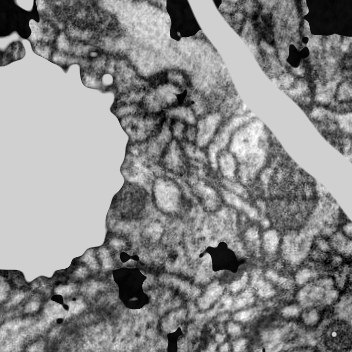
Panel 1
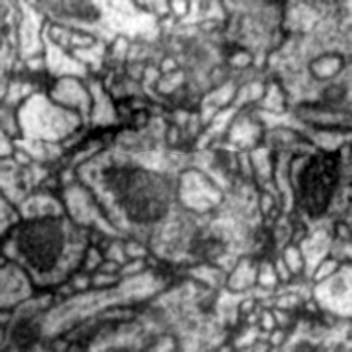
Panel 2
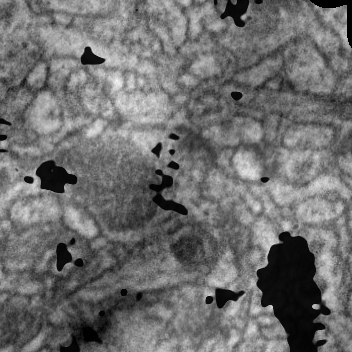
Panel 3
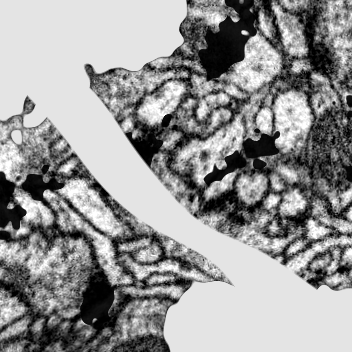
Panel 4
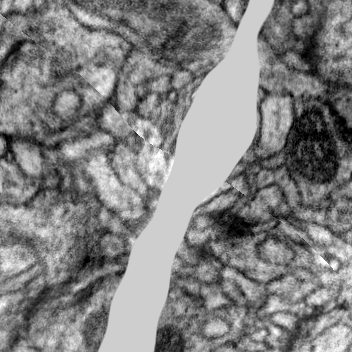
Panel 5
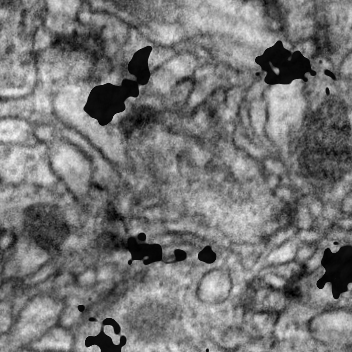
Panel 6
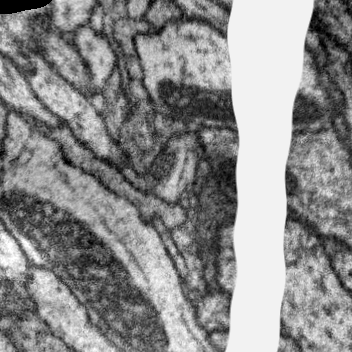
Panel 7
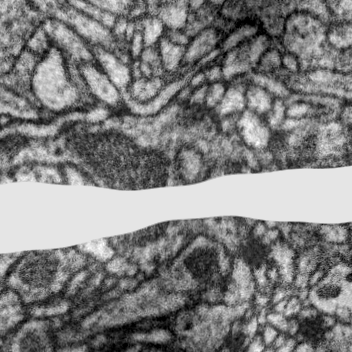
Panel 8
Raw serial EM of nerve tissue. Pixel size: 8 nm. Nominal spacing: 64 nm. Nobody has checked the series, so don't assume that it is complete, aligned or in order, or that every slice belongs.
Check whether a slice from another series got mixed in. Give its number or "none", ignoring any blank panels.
7

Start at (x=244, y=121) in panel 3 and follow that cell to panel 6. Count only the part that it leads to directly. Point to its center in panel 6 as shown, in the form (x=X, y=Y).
(x=286, y=103)

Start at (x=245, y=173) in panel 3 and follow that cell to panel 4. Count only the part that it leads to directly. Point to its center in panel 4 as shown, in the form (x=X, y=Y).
(x=264, y=121)

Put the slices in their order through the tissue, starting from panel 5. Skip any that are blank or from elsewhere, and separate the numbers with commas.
5, 4, 6, 1, 2, 8, 3

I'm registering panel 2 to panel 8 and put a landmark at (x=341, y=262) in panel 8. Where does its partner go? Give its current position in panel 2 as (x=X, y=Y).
(x=341, y=252)

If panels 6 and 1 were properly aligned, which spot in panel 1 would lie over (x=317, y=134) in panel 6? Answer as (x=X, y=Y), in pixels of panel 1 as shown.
(x=284, y=177)

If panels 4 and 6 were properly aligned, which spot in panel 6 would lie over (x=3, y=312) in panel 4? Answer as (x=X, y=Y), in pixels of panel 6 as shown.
(x=32, y=254)

